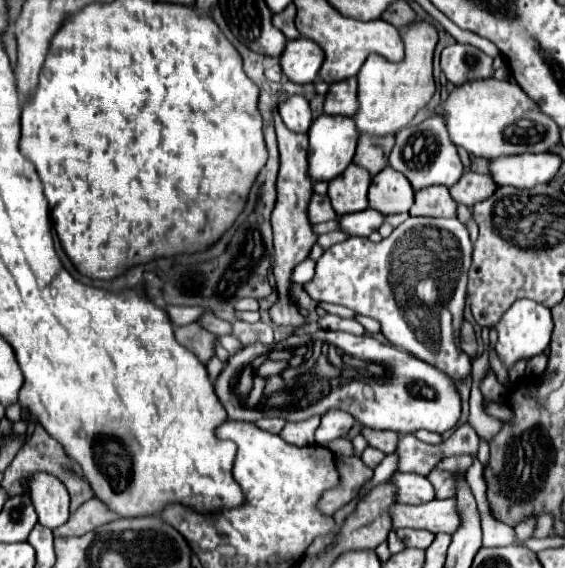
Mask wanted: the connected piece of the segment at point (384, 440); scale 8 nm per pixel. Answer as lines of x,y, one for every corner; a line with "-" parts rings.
363,427
361,435
369,441
371,447
383,451
383,453
393,453
395,451
395,445
397,445
397,439
399,435
395,431
377,431
377,429
371,429
371,427

